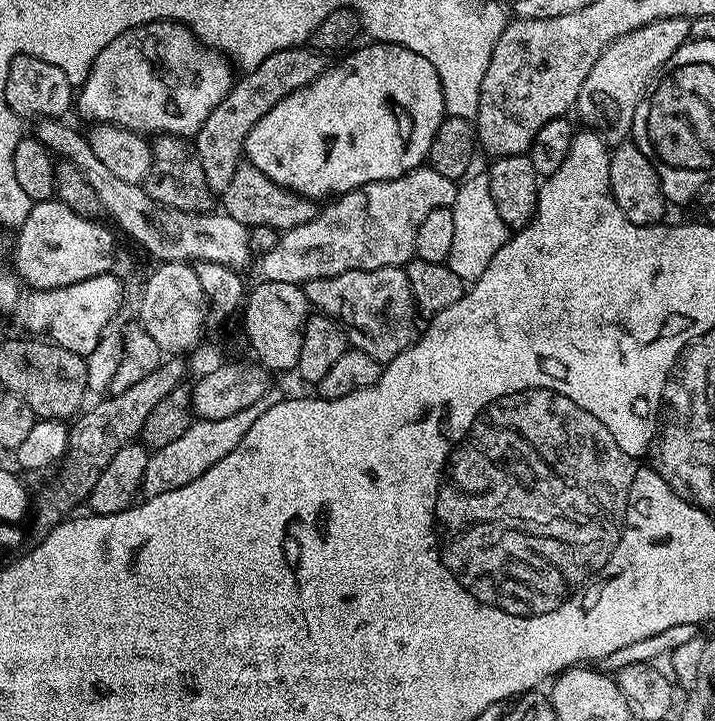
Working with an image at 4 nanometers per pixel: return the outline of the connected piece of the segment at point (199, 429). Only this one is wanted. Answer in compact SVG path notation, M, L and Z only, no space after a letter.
M274 386L268 392L266 399L254 402L254 406L250 406L246 410L238 410L238 414L234 414L230 418L193 419L186 434L180 435L175 442L169 442L167 446L155 449L149 455L144 471L143 495L149 497L166 494L166 490L178 490L178 486L186 486L186 482L194 482L194 478L206 474L206 470L210 470L210 466L214 466L214 462L226 458L226 454L230 454L230 450L234 450L234 446L238 446L238 442L242 442L246 430L250 430L250 426L254 426L254 422L258 422L258 418L262 418L262 414L266 414L268 406L278 406L278 402L285 399L285 393L279 392L279 387Z

